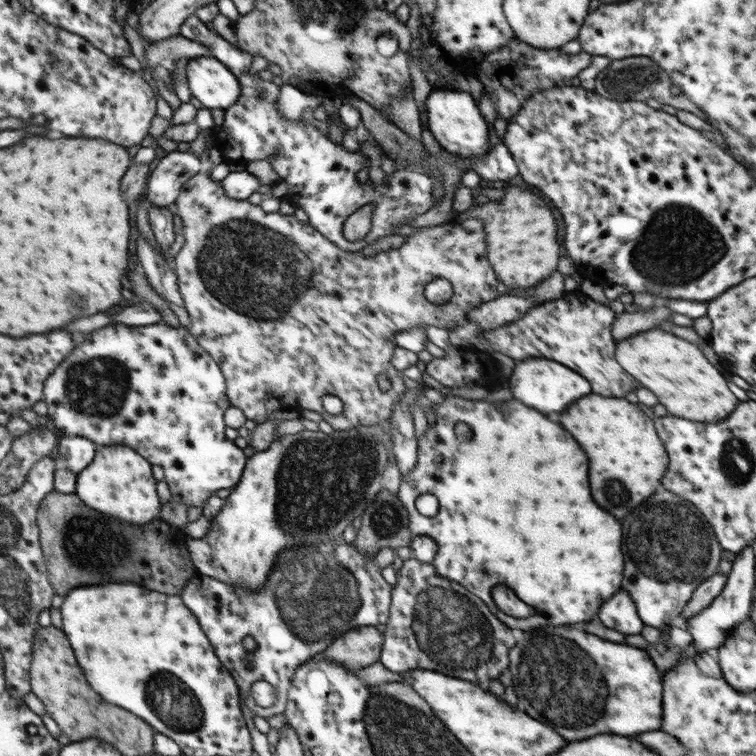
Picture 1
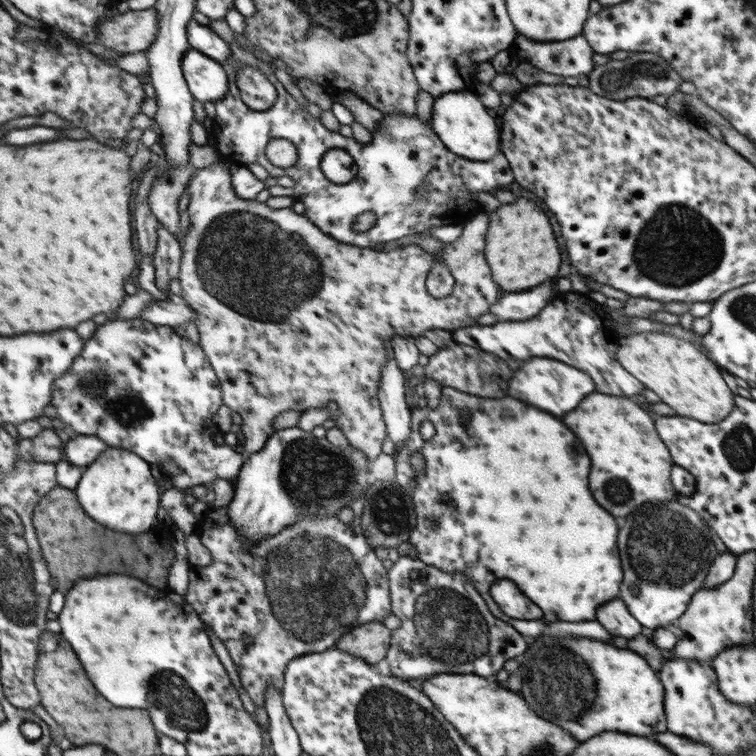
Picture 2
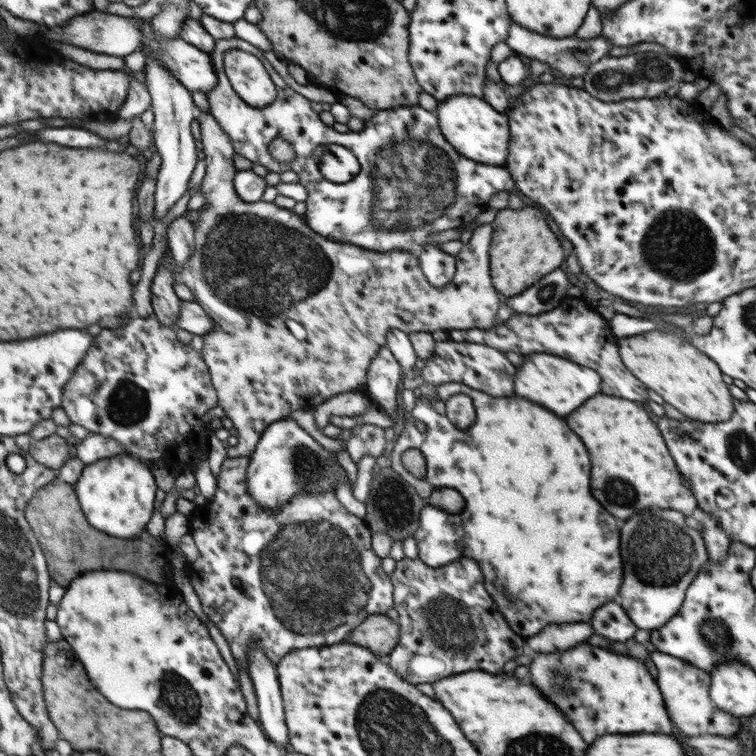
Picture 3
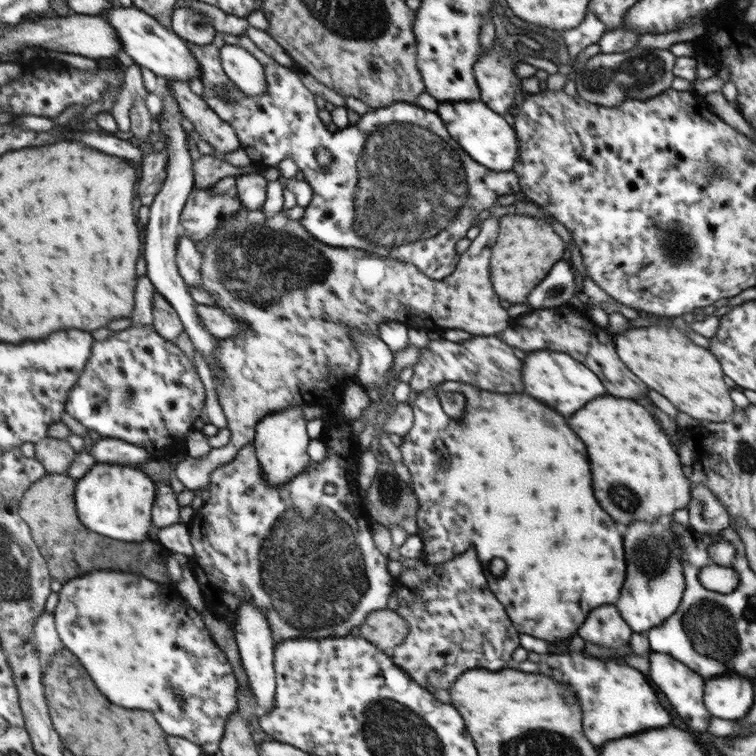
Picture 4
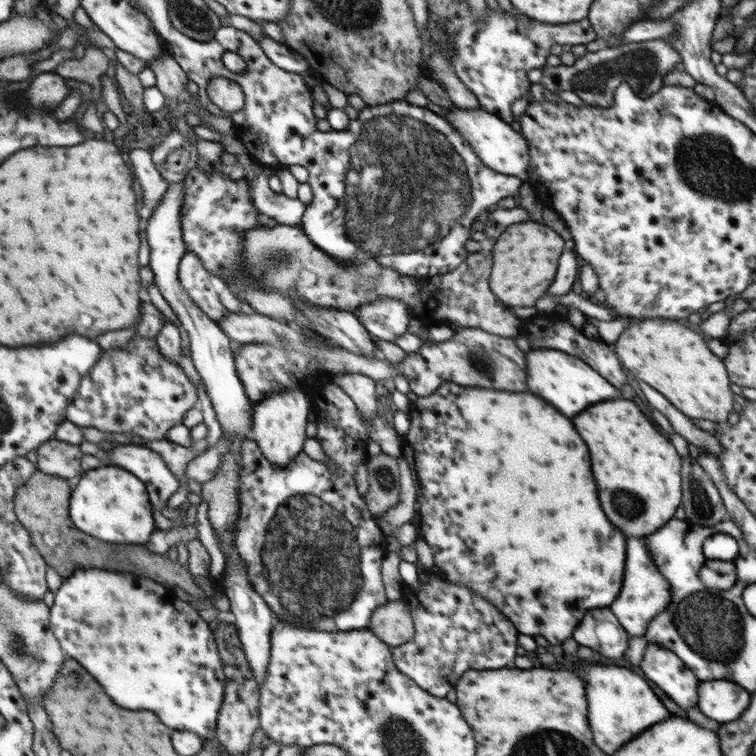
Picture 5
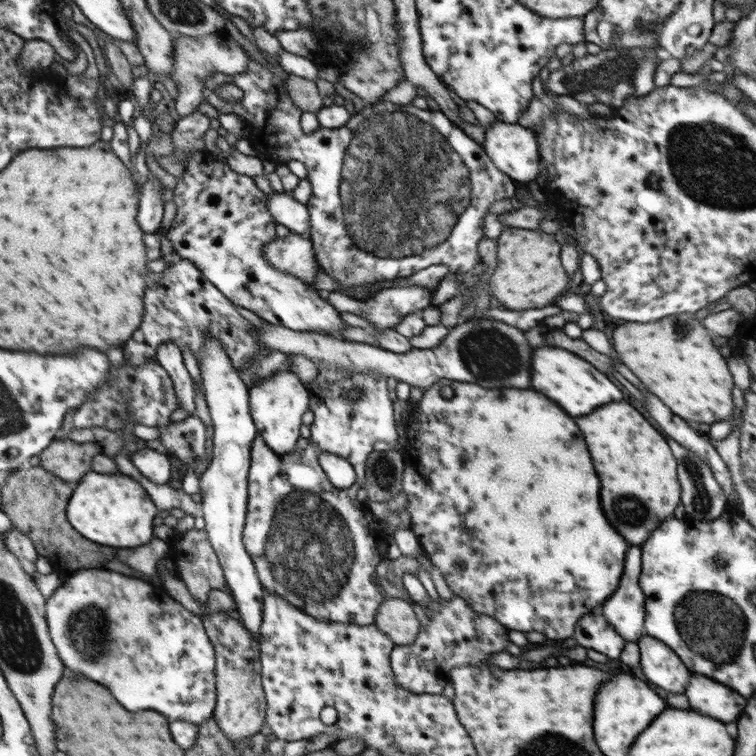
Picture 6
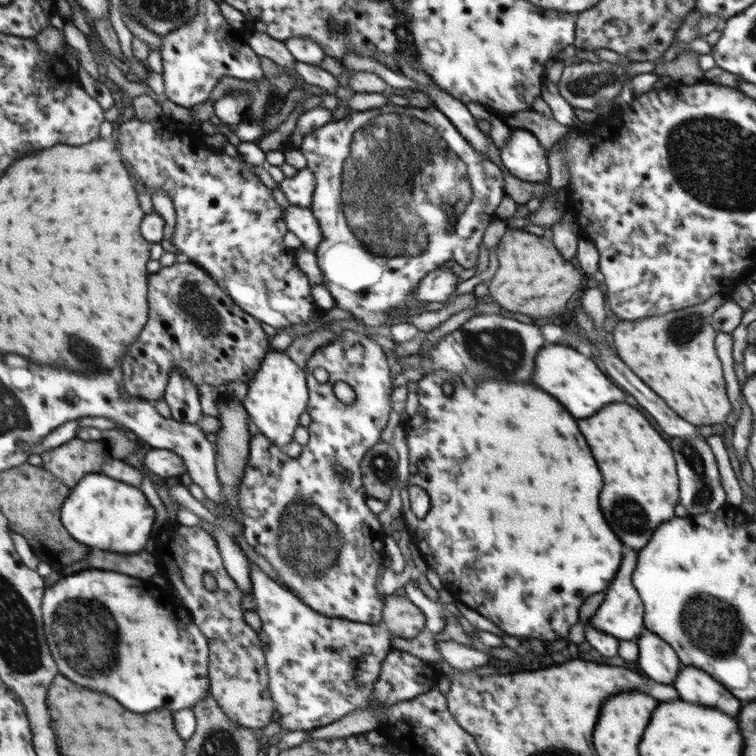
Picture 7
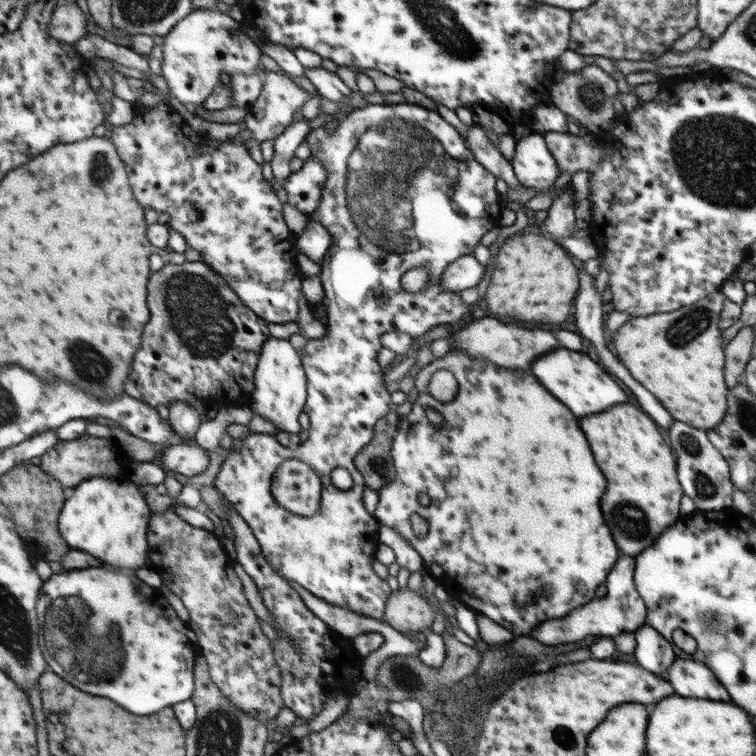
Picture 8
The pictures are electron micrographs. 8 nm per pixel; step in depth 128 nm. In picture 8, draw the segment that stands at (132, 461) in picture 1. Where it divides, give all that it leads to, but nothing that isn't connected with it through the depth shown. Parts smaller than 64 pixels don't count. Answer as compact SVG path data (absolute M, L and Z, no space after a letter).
M92 477L69 491L59 515L59 531L71 549L88 552L116 568L140 568L148 550L148 520L150 508L135 482Z

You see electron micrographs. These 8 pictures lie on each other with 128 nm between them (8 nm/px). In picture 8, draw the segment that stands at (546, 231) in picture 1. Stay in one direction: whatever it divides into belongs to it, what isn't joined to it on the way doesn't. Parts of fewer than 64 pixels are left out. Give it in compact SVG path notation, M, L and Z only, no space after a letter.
M545 233L514 235L504 241L496 272L486 290L486 302L494 314L512 316L518 320L560 324L568 318L572 300L580 288L579 269Z

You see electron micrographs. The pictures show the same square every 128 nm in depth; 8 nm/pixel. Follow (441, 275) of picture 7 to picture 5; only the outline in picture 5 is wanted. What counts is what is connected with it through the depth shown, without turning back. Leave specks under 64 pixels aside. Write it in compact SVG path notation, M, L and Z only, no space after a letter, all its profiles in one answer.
M381 298L363 304L355 308L355 314L375 338L393 343L407 331L411 318L405 304L396 298Z

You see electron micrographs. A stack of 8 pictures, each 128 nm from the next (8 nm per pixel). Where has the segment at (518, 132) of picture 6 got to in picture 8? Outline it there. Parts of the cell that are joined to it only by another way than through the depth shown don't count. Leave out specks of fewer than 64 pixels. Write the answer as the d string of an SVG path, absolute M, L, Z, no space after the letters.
M533 131L516 142L511 163L519 184L540 192L550 190L560 176L557 160L539 132Z

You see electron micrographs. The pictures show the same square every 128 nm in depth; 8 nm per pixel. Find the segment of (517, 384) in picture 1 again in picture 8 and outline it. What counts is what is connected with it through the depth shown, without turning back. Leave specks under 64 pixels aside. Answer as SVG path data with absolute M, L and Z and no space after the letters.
M558 348L556 352L548 352L540 360L532 364L534 376L544 384L548 392L552 392L560 402L564 402L578 418L602 412L614 404L626 402L624 390L602 370L600 364L590 360L586 354L570 352L566 348Z

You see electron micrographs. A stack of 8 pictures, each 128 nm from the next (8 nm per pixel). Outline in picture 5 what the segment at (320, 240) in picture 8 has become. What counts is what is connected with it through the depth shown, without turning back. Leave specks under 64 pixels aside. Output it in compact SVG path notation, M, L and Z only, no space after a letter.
M262 166L262 173L248 181L251 201L256 210L274 218L280 224L301 226L307 205L297 197L288 198L284 193L276 194L269 188L269 178L269 166Z

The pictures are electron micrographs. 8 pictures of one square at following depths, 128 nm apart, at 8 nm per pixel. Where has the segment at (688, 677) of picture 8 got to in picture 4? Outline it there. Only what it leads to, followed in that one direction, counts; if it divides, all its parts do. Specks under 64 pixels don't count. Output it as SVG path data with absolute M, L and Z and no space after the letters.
M741 674L706 679L703 701L712 717L732 721L747 716L754 704L754 683Z

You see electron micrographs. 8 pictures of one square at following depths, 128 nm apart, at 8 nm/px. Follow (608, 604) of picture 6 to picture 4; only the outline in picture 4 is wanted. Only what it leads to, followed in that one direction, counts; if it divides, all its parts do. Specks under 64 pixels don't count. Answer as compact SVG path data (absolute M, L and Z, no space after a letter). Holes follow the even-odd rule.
M660 518L660 520L656 520L656 522L652 522L652 524L644 524L644 522L636 522L636 524L632 524L632 526L628 526L628 530L626 530L626 534L624 534L624 550L626 550L626 566L628 566L628 570L626 570L626 582L624 582L624 588L622 588L622 592L620 592L620 596L619 596L619 600L618 600L618 601L617 601L617 602L616 602L616 604L615 604L615 605L614 605L614 606L615 606L615 607L616 607L616 608L617 608L617 610L618 610L618 612L619 612L619 614L620 614L620 617L621 617L621 618L624 618L624 622L626 622L626 624L628 624L628 626L630 626L630 629L631 629L631 630L632 630L632 631L633 631L633 632L634 632L634 633L643 633L643 634L645 634L645 633L646 633L646 632L648 632L648 631L650 631L650 630L651 630L651 629L652 629L652 628L655 628L655 627L656 627L656 626L657 626L657 625L662 625L662 623L664 623L664 621L666 621L666 620L667 620L667 619L668 619L668 617L670 617L670 616L672 616L672 614L674 614L674 613L676 613L676 610L677 610L677 608L678 608L678 607L680 607L680 602L681 602L681 599L682 599L682 594L683 594L683 593L684 593L684 573L683 573L683 574L682 574L682 566L680 566L680 556L682 556L682 555L683 555L683 548L682 548L682 547L681 547L681 546L680 546L680 545L679 545L679 544L678 544L678 541L677 541L677 536L676 536L676 535L675 535L675 534L674 534L674 533L673 533L673 530L672 530L672 529L671 529L671 524L670 524L670 522L671 522L671 521L672 521L672 519L671 519L671 518L670 518L670 520L666 520L666 518ZM672 570L676 570L676 572L678 572L678 576L676 576L676 578L674 578L674 576L672 576ZM672 578L674 578L674 580L678 580L678 588L670 588L670 586L668 586L668 582L666 582L666 584L664 584L664 580L672 580Z

